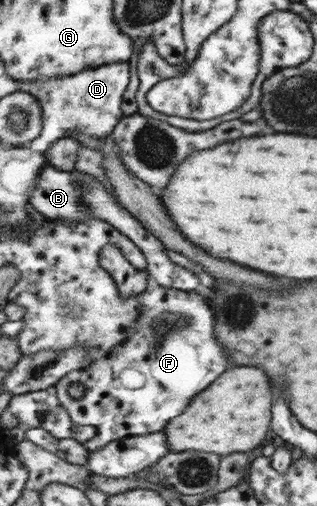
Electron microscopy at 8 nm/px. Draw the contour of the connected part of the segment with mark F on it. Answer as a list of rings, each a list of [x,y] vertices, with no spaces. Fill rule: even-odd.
[[[159,285],[144,291],[139,299],[141,309],[131,335],[107,357],[94,361],[90,368],[72,372],[55,385],[61,405],[68,410],[74,424],[97,428],[96,436],[83,444],[91,453],[122,438],[164,431],[170,421],[180,416],[186,406],[230,366],[228,352],[220,346],[214,334],[215,318],[211,304],[200,290],[188,292]],[[72,382],[84,384],[84,398],[74,400],[68,396]]]

